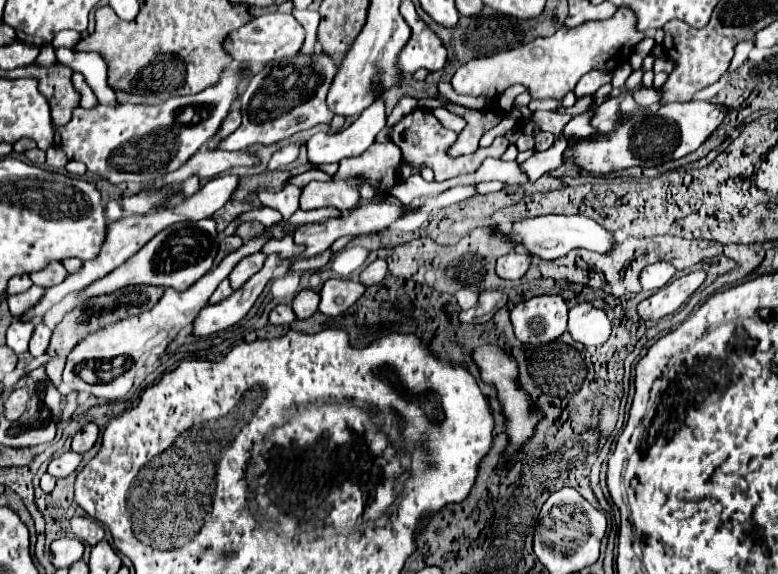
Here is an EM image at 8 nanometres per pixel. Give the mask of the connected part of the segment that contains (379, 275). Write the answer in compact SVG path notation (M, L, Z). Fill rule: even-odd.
M377 259L377 261L369 263L369 265L361 271L359 281L361 281L365 287L371 287L371 285L381 283L383 277L385 277L385 273L387 273L387 263L385 263L383 259Z

